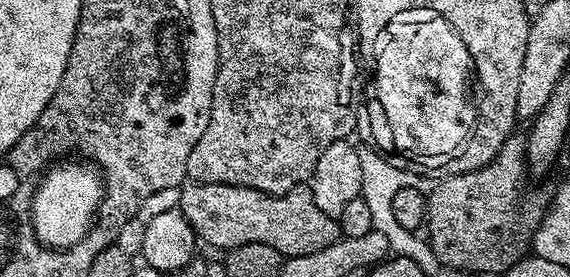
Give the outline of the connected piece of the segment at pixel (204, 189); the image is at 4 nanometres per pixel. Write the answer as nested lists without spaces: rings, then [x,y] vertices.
[[[198,182],[180,187],[180,210],[187,216],[187,224],[202,243],[214,246],[220,252],[228,252],[243,244],[267,244],[285,258],[311,256],[311,252],[323,252],[342,237],[338,219],[327,216],[319,204],[315,204],[312,189],[296,186],[286,194],[264,194],[255,188],[243,188],[231,184]]]

